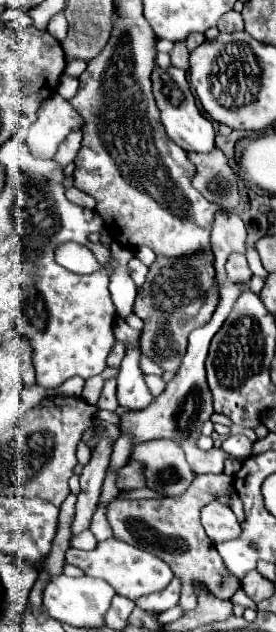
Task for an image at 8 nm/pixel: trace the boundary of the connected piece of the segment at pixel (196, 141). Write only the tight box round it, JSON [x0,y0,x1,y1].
[153,66,215,152]

